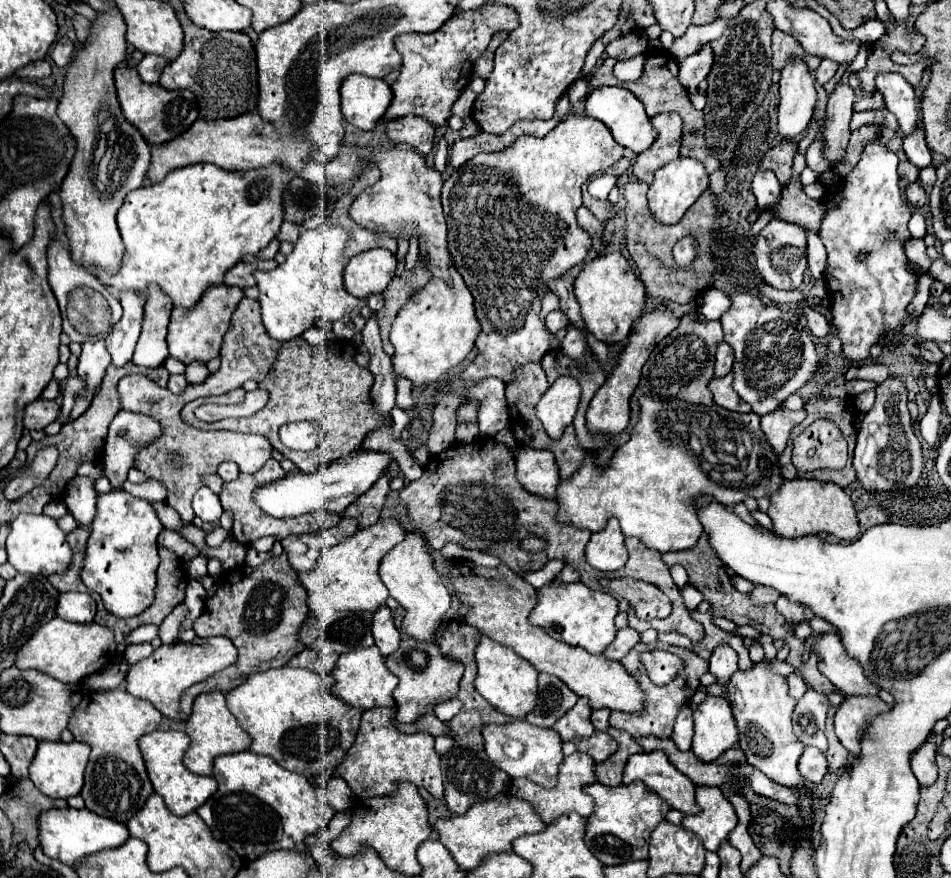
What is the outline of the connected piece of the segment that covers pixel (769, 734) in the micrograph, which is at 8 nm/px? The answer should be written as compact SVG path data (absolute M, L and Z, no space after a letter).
M762 660L752 664L750 670L738 670L732 674L730 682L722 688L718 684L708 686L712 696L726 696L732 704L732 716L736 720L740 732L740 748L746 754L746 762L756 770L764 772L770 780L790 786L790 788L806 788L806 780L798 772L798 760L802 756L804 746L796 740L792 732L792 712L796 708L796 700L788 694L788 682L784 676L772 670L770 660Z

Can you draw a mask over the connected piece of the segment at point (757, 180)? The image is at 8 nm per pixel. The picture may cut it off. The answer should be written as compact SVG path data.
M758 170L752 180L752 192L756 196L756 202L760 208L772 206L780 200L780 182L776 180L772 170Z

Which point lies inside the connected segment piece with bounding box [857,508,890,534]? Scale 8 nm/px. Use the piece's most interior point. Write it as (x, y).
(867, 518)

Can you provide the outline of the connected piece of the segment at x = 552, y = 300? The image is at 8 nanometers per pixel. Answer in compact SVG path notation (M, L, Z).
M548 292L548 296L544 296L544 300L542 300L542 312L540 312L540 318L544 320L550 312L554 312L554 310L558 310L560 306L558 306L558 298L552 294L552 292Z

